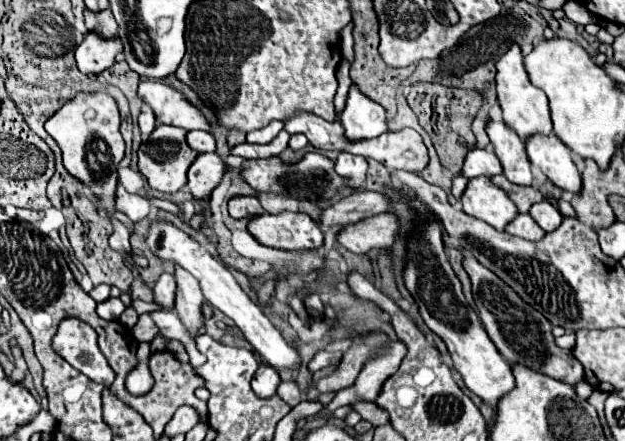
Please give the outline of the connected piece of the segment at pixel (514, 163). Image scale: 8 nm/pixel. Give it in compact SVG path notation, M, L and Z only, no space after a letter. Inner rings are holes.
M487 121L485 127L495 155L503 165L503 175L515 185L531 185L531 163L525 153L525 143L505 123Z

